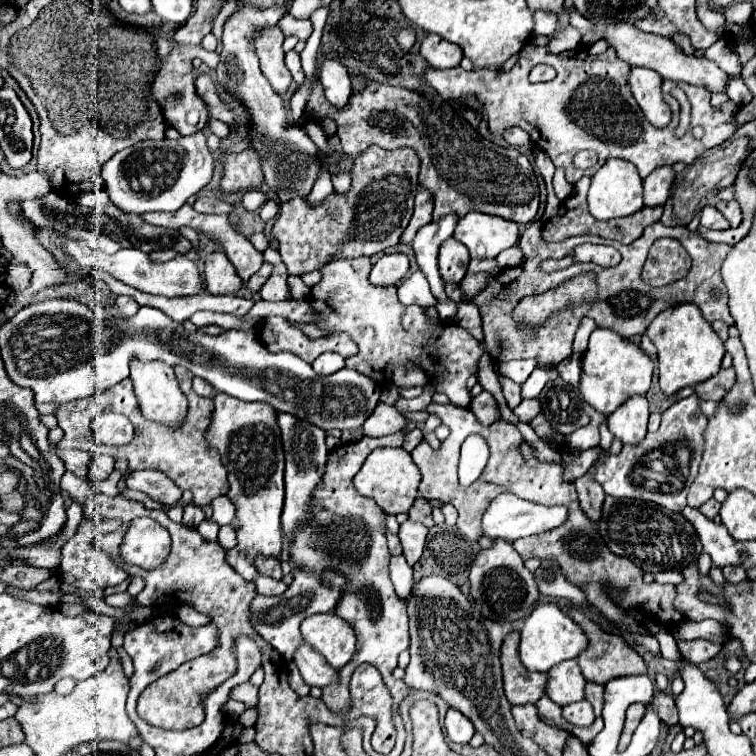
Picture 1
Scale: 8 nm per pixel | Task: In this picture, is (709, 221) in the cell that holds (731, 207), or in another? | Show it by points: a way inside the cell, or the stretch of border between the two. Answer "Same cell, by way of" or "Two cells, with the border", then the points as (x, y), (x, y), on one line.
Two cells, with the border (714, 204), (716, 206), (716, 209), (720, 213), (722, 213), (722, 215), (727, 219), (727, 222), (730, 222), (731, 228)

